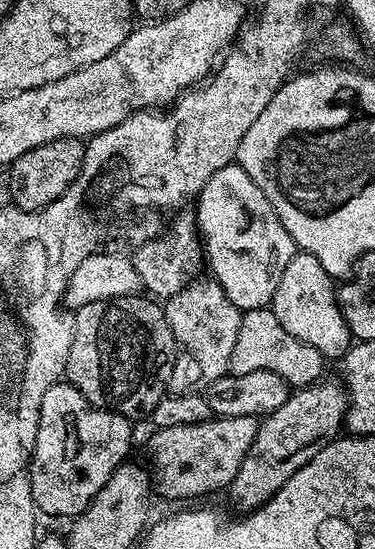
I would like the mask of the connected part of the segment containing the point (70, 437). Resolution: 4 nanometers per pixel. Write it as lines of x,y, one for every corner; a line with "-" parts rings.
73,384
50,386
42,398
38,438
34,442
28,477
37,509
48,516
75,518
110,482
120,464
129,459
133,421
105,408
95,408

